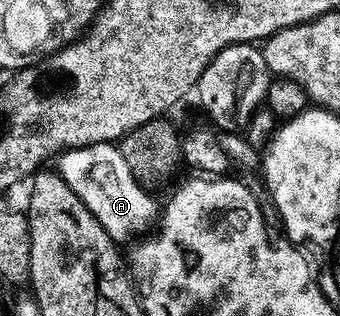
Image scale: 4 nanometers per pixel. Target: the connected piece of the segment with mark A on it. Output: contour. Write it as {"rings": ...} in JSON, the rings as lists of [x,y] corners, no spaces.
{"rings":[[[115,143],[70,148],[59,153],[59,160],[58,173],[112,240],[130,232],[143,233],[155,214],[157,217],[158,204],[152,201],[151,191],[134,178]]]}

